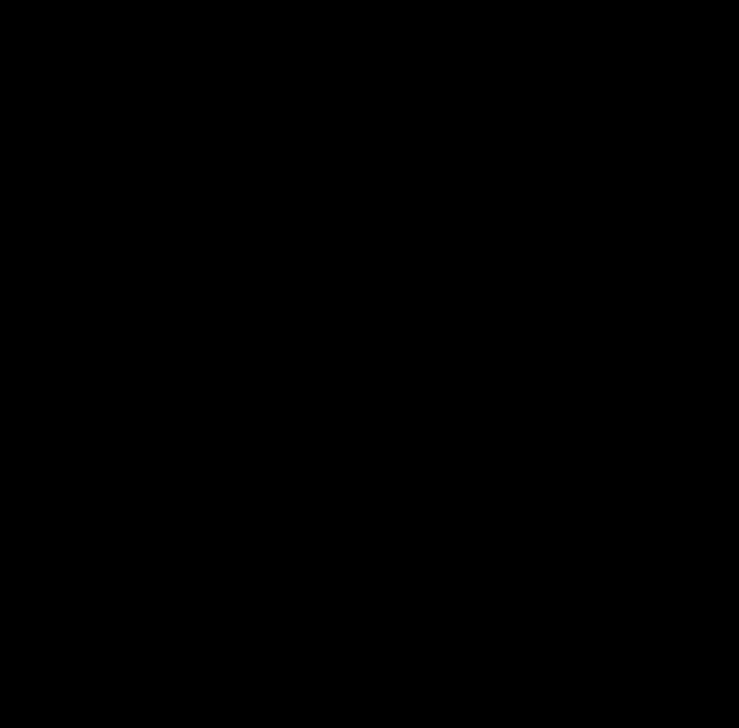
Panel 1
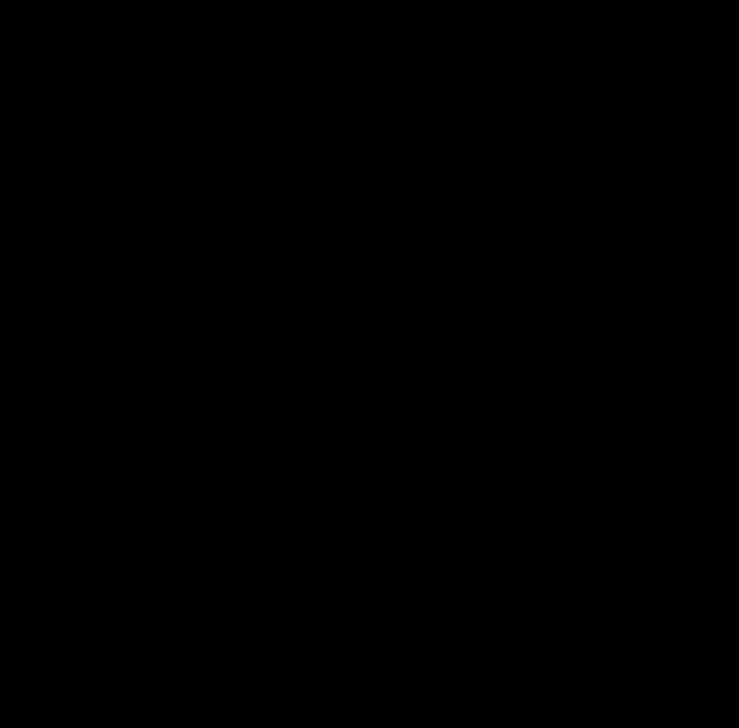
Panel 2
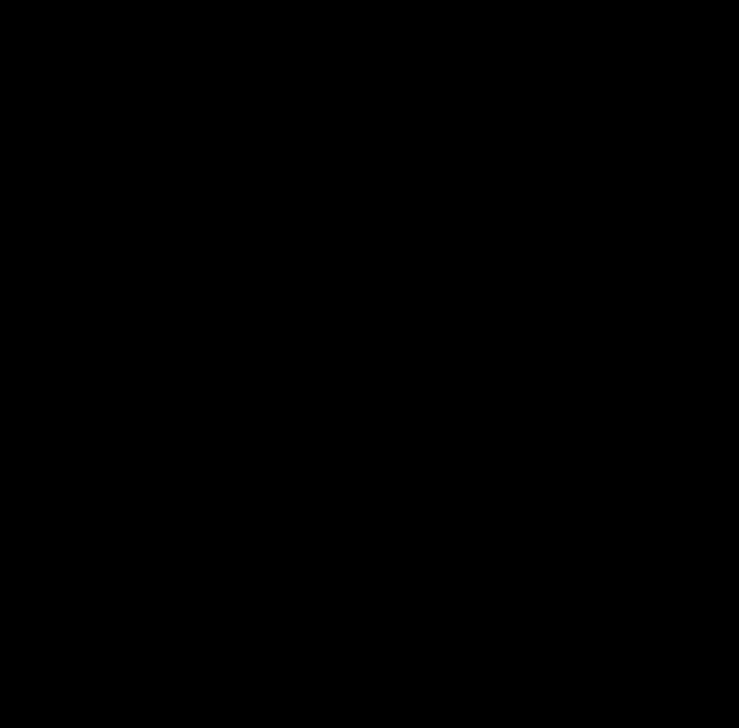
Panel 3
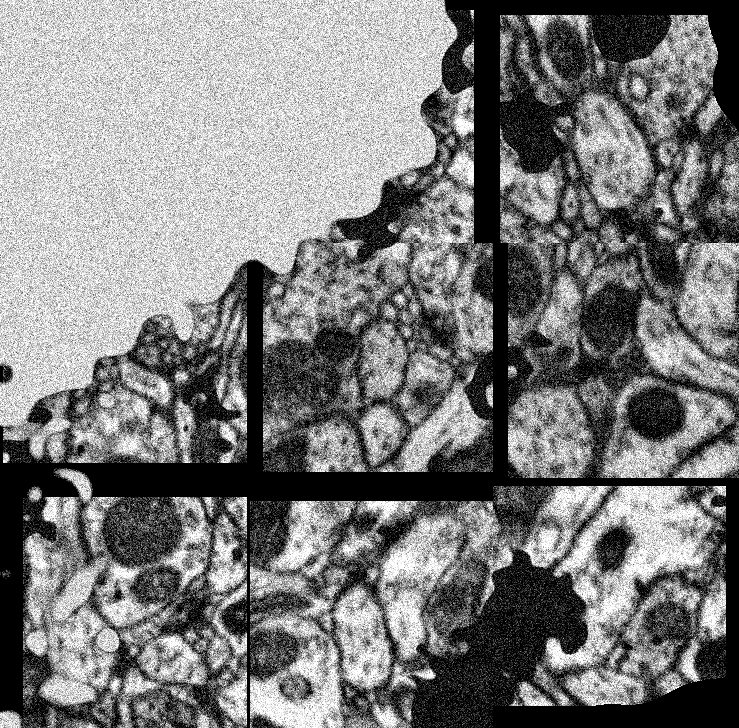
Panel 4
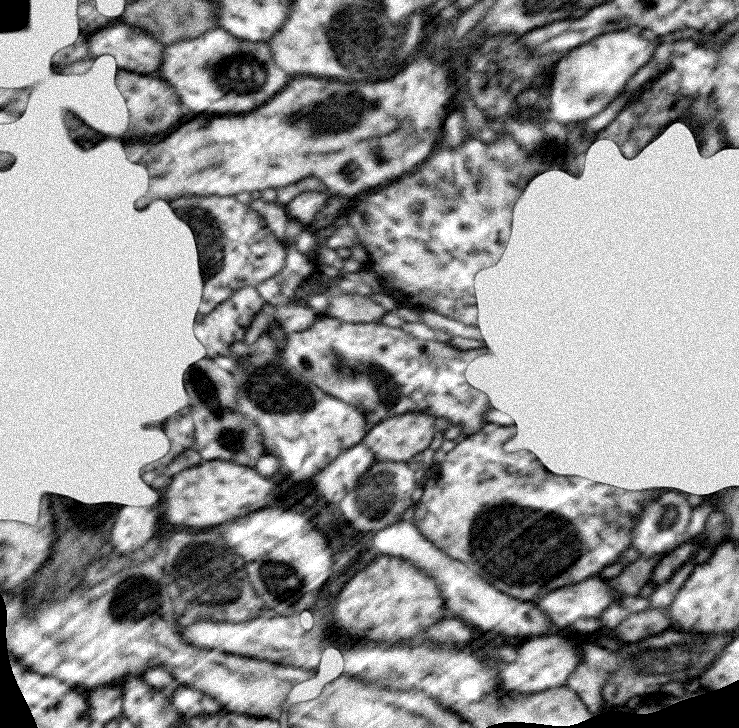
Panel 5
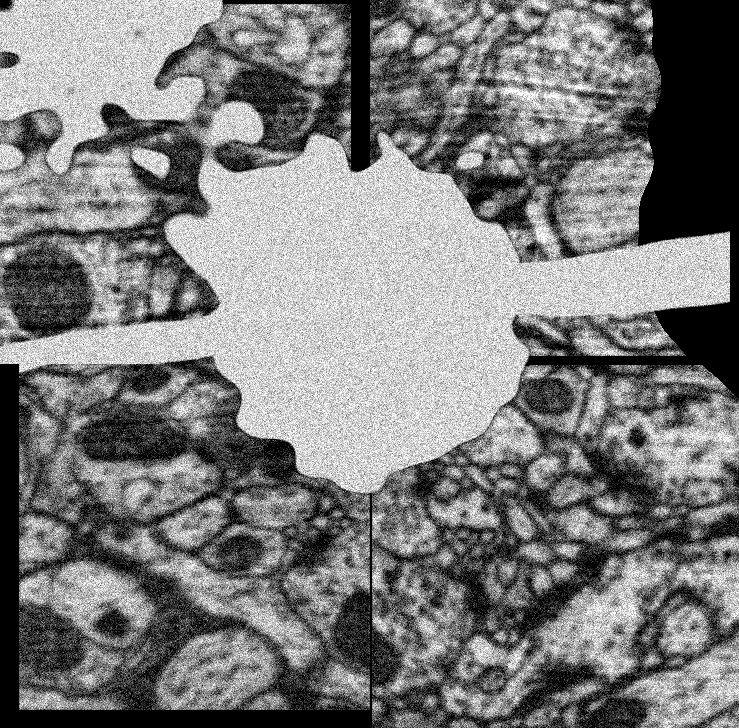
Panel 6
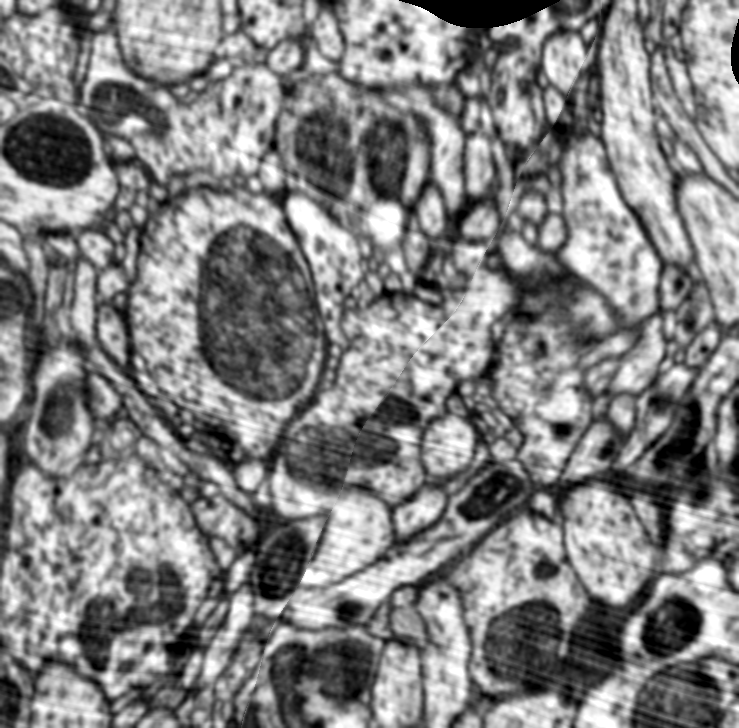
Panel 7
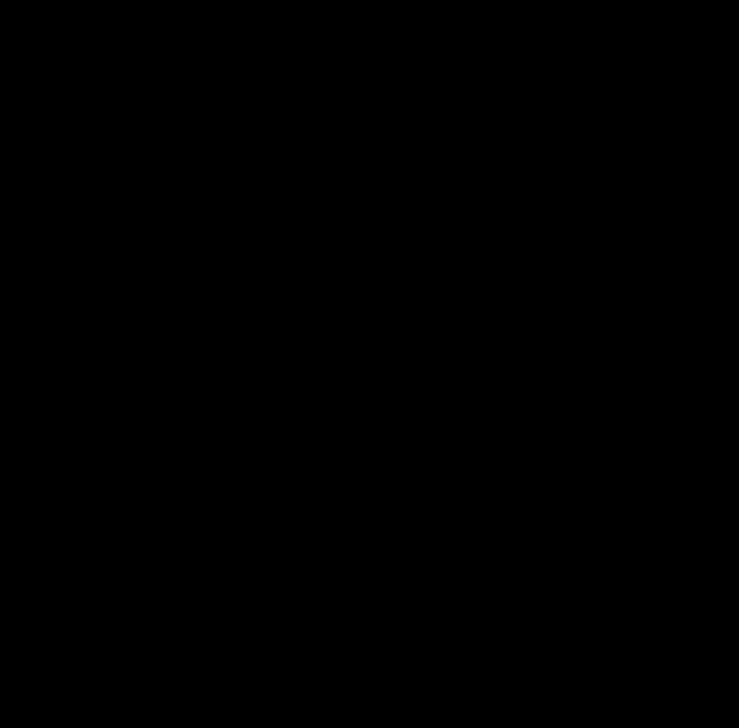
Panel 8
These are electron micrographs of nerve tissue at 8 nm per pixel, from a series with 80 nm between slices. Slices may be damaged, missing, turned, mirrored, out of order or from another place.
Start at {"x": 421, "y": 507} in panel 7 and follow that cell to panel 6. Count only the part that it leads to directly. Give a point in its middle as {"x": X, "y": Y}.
{"x": 192, "y": 527}

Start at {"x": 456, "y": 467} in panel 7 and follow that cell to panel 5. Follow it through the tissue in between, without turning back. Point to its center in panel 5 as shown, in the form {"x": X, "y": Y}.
{"x": 401, "y": 437}

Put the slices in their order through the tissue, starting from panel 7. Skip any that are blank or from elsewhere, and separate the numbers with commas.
7, 4, 6, 5

